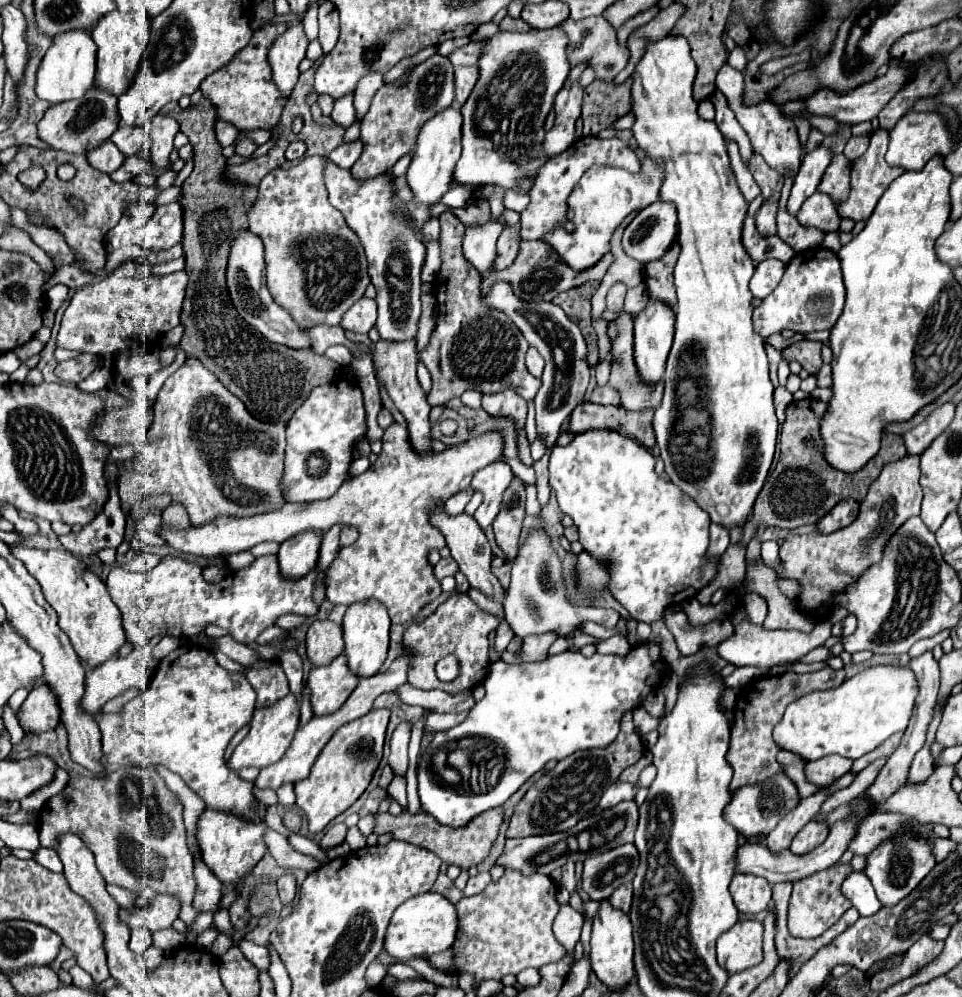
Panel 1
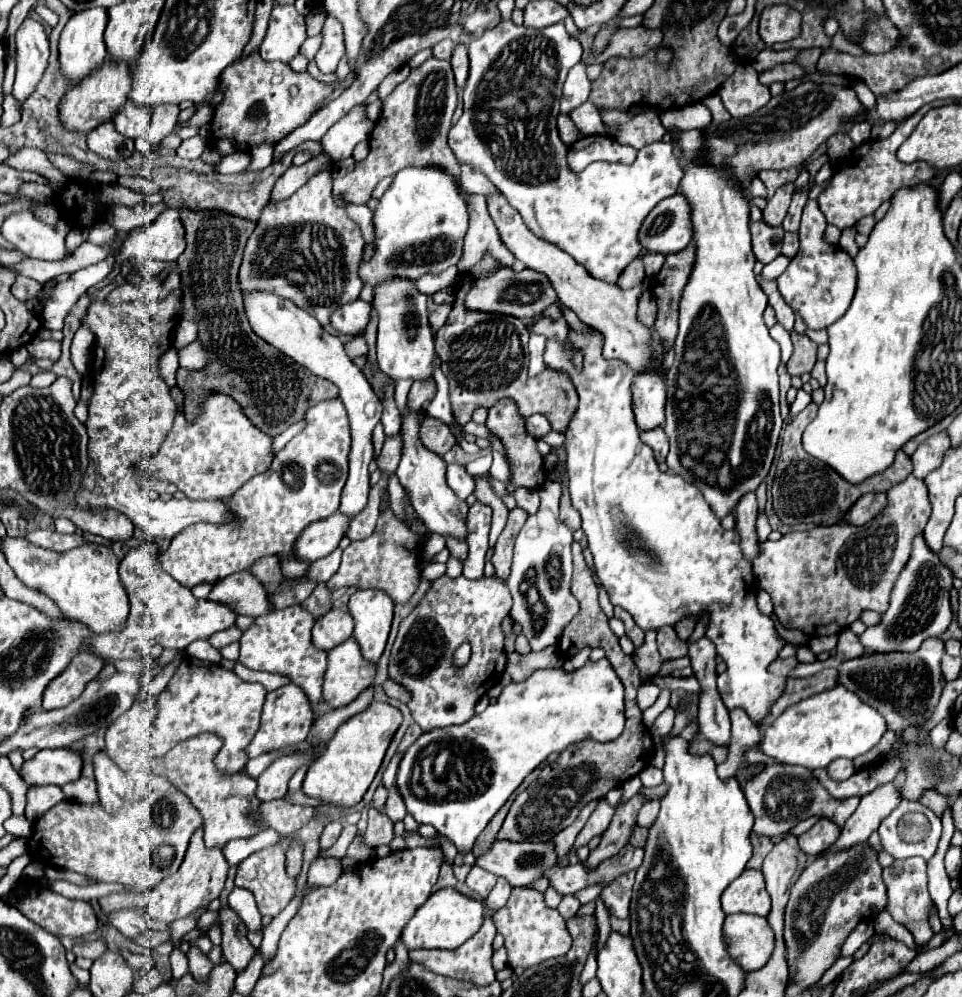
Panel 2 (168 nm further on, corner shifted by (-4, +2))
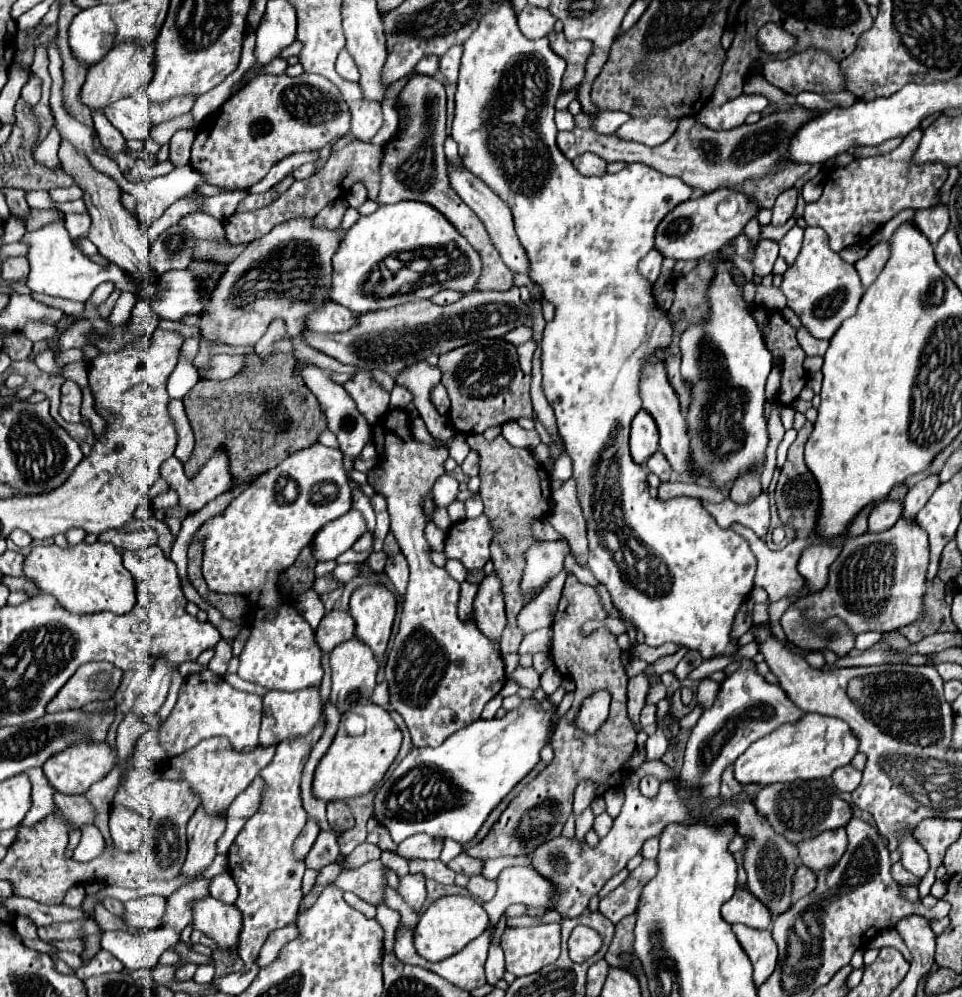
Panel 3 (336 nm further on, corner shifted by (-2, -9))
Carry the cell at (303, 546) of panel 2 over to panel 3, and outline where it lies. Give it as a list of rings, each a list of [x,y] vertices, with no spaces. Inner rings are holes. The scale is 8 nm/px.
[[[351,509],[347,515],[327,523],[313,539],[313,557],[317,561],[333,561],[359,539],[365,531],[365,521],[359,511]]]

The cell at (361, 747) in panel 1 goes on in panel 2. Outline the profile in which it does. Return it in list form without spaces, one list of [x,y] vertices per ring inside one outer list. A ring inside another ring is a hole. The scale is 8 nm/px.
[[[373,700],[363,712],[355,714],[347,722],[343,722],[333,738],[327,742],[325,752],[321,754],[319,760],[315,760],[305,776],[303,782],[303,792],[311,798],[323,800],[325,804],[341,804],[341,806],[355,806],[361,802],[365,796],[367,788],[371,786],[385,750],[401,726],[403,718],[401,712],[385,702]]]

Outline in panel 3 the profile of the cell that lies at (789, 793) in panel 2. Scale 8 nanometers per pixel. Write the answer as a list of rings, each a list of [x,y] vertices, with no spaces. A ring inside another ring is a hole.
[[[821,779],[815,781],[793,781],[789,785],[765,785],[753,797],[753,805],[767,819],[775,833],[783,835],[791,843],[799,843],[811,839],[827,829],[841,829],[853,819],[853,811],[849,803],[845,803],[837,791]]]

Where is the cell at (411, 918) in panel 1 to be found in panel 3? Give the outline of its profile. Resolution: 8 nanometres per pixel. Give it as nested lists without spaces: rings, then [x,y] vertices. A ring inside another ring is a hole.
[[[457,895],[441,897],[435,903],[431,903],[429,909],[423,911],[419,917],[419,923],[413,933],[415,951],[423,959],[427,959],[427,957],[445,957],[447,959],[455,953],[459,953],[469,941],[479,937],[485,931],[487,921],[489,921],[489,917],[477,901],[473,901],[469,897],[457,897]]]

